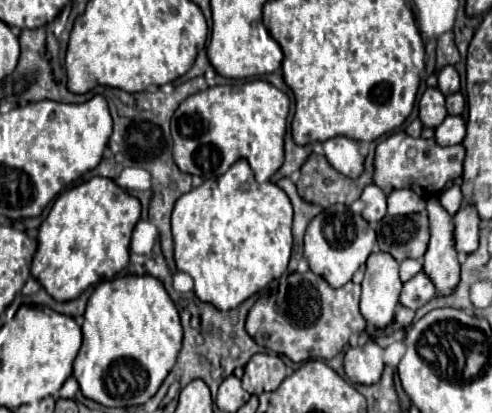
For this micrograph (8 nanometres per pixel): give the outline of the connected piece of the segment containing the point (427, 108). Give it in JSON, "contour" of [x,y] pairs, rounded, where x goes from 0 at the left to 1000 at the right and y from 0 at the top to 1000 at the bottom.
{"contour":[[[866,215],[866,225],[854,240],[854,293],[858,308],[886,312],[907,288],[907,259],[902,259],[902,230],[890,215]]]}

